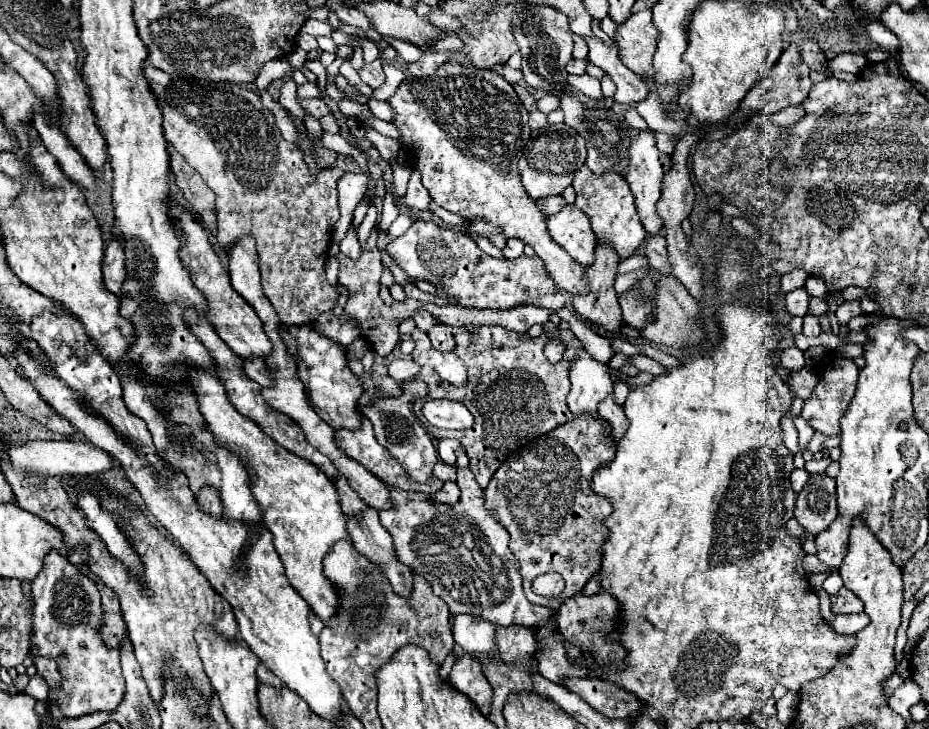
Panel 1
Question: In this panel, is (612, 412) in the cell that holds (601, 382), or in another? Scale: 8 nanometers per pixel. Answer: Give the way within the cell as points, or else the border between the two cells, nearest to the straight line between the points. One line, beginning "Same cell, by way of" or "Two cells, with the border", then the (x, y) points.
Two cells, with the border (597, 416), (598, 403), (601, 403), (602, 399), (605, 399), (608, 395), (612, 394)

